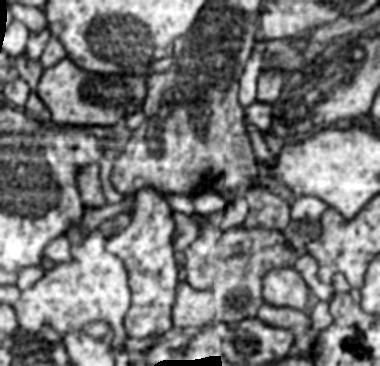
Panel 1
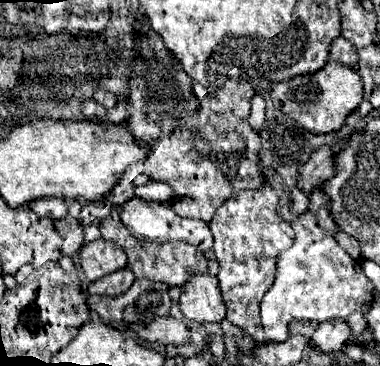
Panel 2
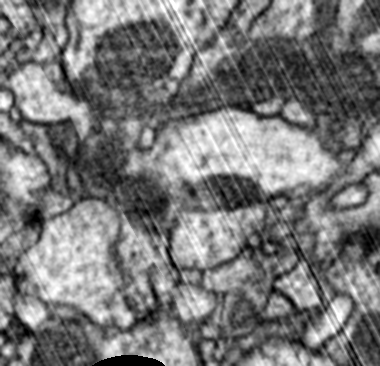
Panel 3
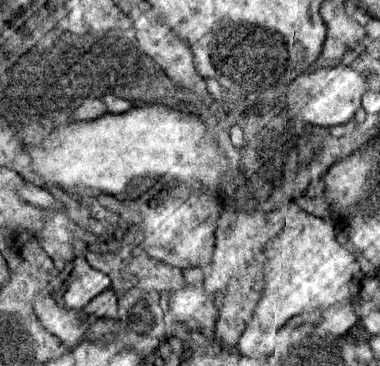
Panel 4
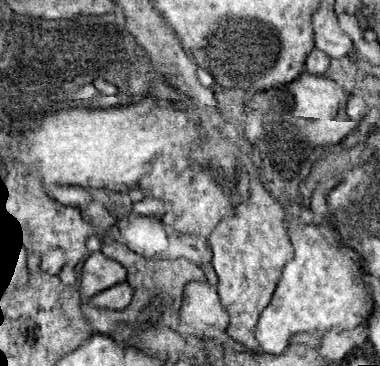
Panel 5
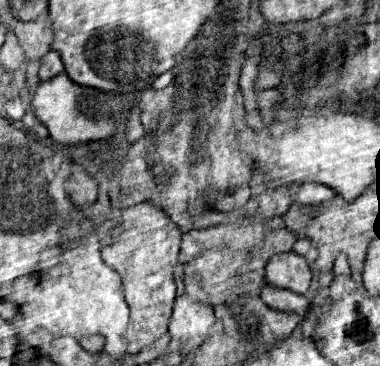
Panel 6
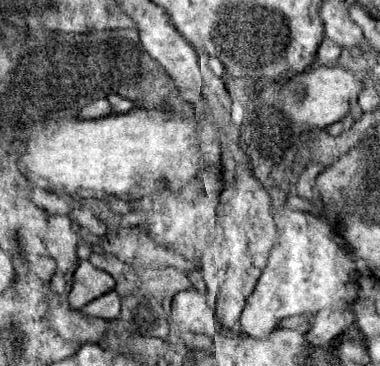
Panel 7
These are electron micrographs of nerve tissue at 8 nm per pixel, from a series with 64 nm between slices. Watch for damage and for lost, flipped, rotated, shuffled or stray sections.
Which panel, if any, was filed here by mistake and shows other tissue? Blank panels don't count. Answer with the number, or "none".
none

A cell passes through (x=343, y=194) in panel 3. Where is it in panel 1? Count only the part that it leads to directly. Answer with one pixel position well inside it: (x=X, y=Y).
(x=312, y=208)

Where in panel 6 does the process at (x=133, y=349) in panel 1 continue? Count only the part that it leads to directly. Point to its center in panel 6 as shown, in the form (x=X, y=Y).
(x=156, y=349)

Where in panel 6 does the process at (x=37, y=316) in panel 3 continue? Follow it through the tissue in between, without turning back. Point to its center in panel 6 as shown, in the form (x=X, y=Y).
(x=72, y=361)

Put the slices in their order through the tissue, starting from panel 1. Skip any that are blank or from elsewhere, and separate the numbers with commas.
1, 6, 2, 5, 7, 4, 3

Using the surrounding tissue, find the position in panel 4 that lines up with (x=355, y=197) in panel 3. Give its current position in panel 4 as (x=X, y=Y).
(x=28, y=194)

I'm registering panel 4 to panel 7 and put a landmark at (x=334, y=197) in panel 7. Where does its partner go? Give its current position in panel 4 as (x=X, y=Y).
(x=338, y=198)

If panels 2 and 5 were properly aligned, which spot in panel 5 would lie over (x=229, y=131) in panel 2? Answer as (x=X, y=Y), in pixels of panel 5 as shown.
(x=229, y=146)

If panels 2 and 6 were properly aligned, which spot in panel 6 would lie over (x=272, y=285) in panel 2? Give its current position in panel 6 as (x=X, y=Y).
(x=120, y=298)

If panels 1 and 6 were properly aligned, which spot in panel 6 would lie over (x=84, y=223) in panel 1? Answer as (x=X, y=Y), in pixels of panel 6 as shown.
(x=82, y=238)

